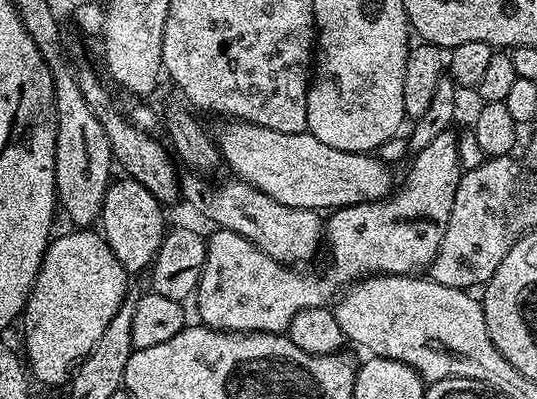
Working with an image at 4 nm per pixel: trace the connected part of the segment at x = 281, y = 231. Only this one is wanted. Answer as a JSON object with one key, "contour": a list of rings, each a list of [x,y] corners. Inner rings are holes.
{"contour":[[[198,173],[184,174],[181,179],[182,198],[184,200],[187,198],[209,222],[215,223],[211,225],[245,237],[254,247],[261,249],[269,257],[273,257],[273,261],[288,265],[299,265],[295,263],[307,263],[318,253],[319,243],[321,247],[321,240],[325,235],[325,223],[320,212],[281,205],[281,201],[273,201],[273,197],[261,193],[261,189],[243,182],[242,179],[231,177],[228,180],[228,183],[223,183],[220,187],[214,187],[211,181]]]}

